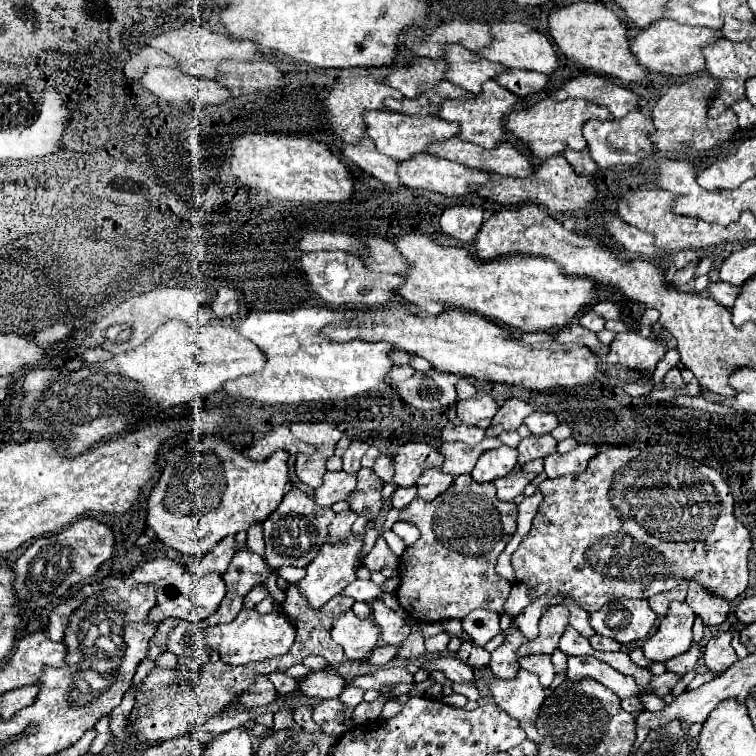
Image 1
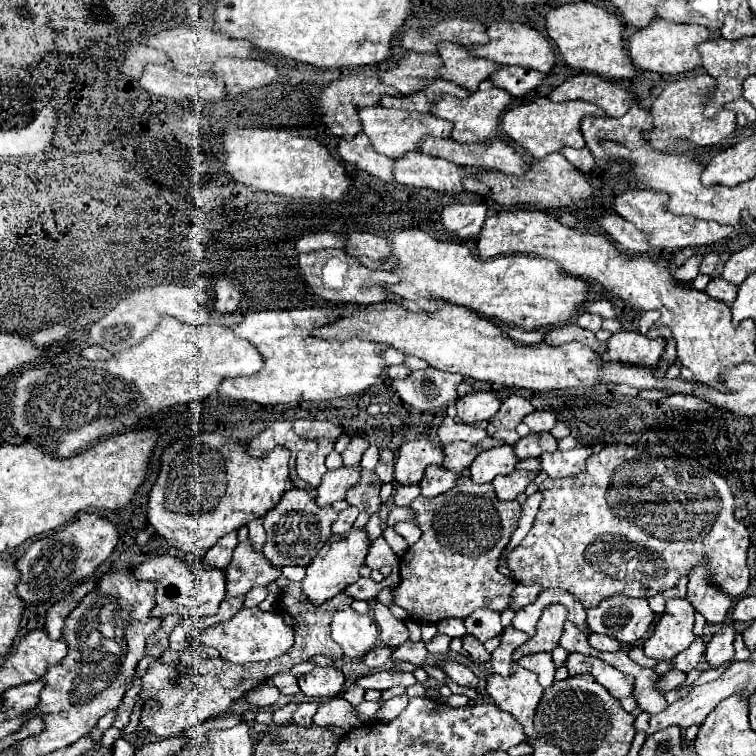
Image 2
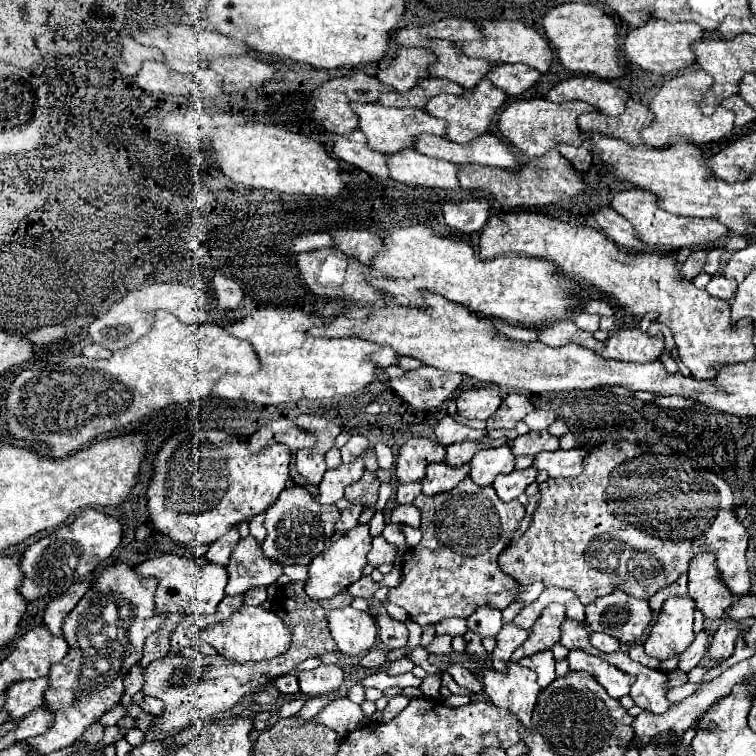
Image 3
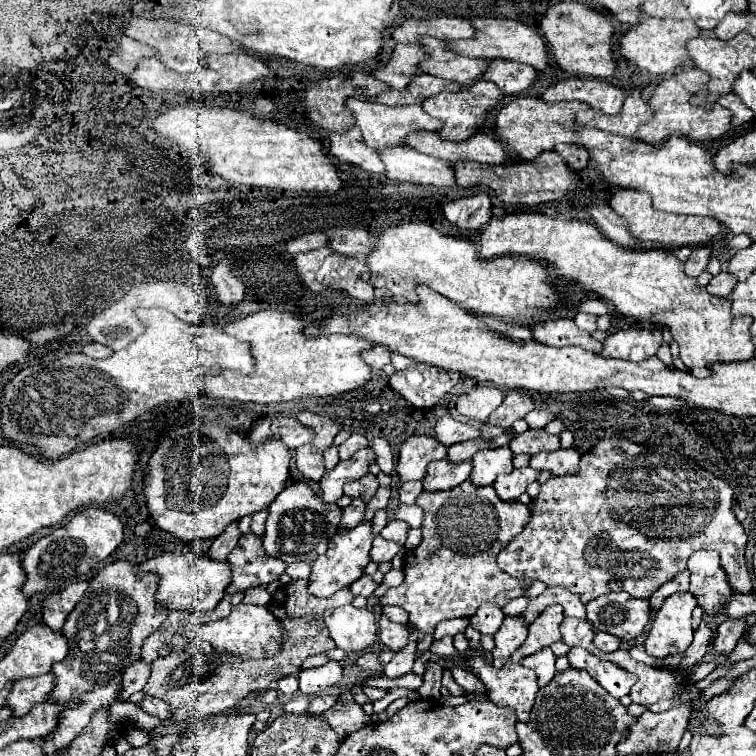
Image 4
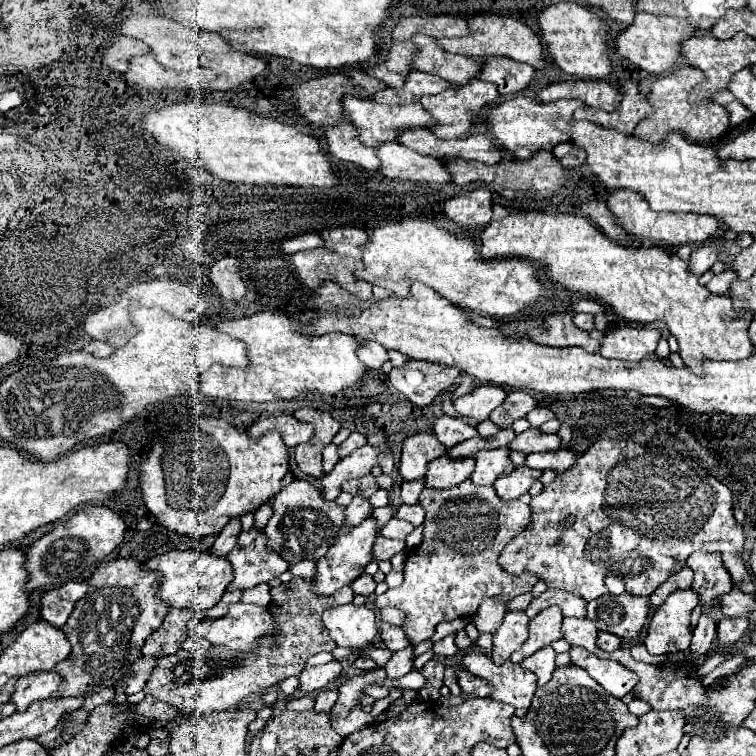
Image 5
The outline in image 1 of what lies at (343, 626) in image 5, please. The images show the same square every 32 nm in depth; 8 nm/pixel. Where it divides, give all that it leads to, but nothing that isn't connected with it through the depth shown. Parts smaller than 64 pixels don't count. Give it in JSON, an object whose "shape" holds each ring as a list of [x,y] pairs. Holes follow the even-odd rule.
{"shape":[[[346,612],[332,628],[332,638],[336,644],[344,648],[344,656],[348,660],[366,662],[378,644],[378,628],[372,618],[360,620],[354,612]]]}

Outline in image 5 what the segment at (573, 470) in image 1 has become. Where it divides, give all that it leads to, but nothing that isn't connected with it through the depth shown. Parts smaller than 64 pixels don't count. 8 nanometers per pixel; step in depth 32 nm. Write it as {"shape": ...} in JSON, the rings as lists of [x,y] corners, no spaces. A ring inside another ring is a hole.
{"shape":[[[560,448],[554,452],[538,452],[538,454],[528,454],[526,458],[526,466],[536,468],[536,470],[554,470],[558,474],[566,472],[568,468],[576,466],[578,456],[568,450],[568,448]]]}

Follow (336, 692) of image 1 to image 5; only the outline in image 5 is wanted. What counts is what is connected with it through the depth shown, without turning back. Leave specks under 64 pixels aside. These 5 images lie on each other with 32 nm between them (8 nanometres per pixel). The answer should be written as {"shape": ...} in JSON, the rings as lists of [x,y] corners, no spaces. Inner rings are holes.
{"shape":[[[336,660],[324,664],[324,666],[304,668],[302,674],[300,674],[300,690],[306,692],[306,694],[324,690],[330,682],[334,682],[334,680],[340,678],[340,672],[342,672],[342,666]]]}

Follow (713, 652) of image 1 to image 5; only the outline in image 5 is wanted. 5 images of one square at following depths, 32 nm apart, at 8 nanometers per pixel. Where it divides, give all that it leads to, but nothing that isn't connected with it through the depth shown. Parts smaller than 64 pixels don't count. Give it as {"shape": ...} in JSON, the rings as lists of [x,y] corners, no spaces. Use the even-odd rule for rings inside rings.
{"shape":[[[722,618],[718,624],[718,648],[732,648],[748,630],[748,618]]]}

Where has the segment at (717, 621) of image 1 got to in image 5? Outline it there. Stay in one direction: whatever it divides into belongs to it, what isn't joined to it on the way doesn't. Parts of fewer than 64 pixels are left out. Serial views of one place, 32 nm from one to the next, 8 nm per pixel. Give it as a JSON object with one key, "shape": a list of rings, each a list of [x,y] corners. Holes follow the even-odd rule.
{"shape":[[[692,554],[686,566],[694,572],[690,588],[698,594],[702,606],[716,606],[720,596],[732,590],[732,580],[722,564],[720,554]]]}

